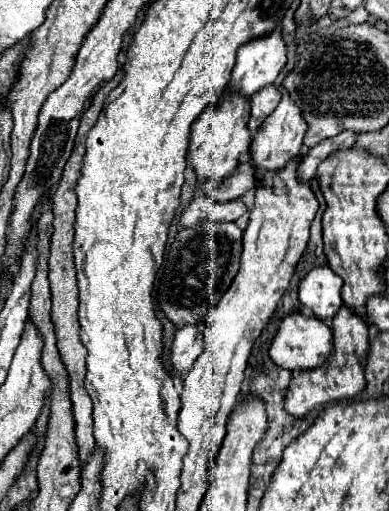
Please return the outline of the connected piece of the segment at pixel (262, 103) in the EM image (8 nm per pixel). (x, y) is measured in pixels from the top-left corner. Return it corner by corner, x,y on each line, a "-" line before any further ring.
270,84
270,86
264,86
262,90
258,90
256,94
252,94
250,98
250,106
252,106
252,114
250,114
250,122
248,122
248,128
250,132
254,134
258,130
258,126
274,112
274,108
278,106
282,94
280,90

